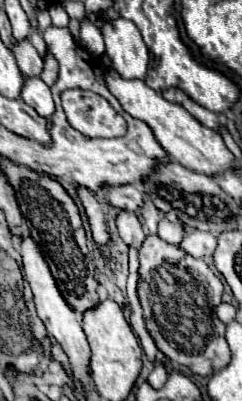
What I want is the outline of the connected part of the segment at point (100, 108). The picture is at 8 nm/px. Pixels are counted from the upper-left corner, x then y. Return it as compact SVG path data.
M67 90L61 94L69 124L87 138L115 138L127 132L127 124L109 102L85 90Z

